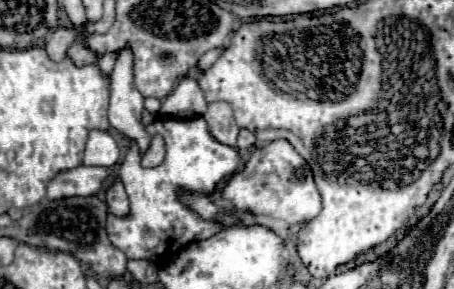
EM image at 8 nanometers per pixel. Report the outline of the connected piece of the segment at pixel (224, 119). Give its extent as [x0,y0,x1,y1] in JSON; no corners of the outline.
[204,102,238,146]

